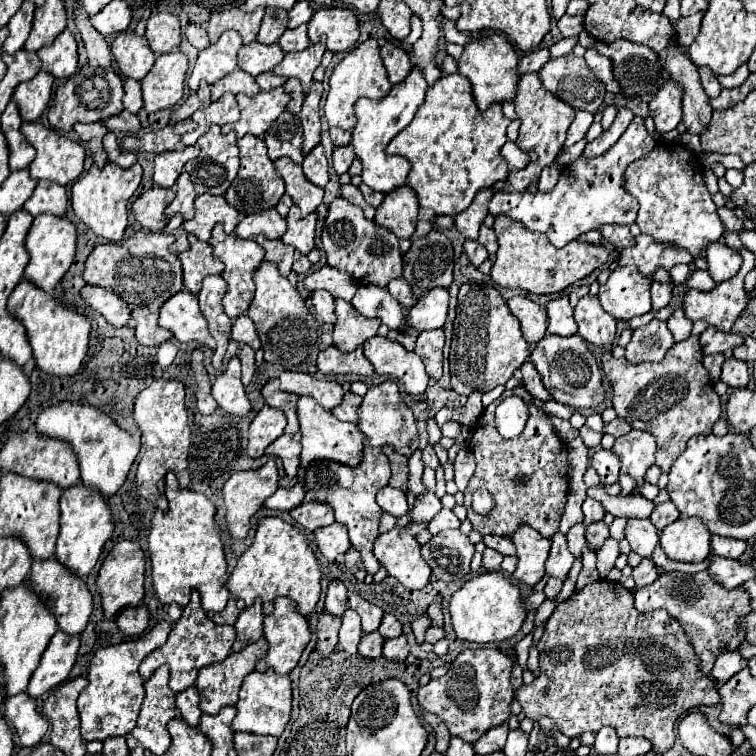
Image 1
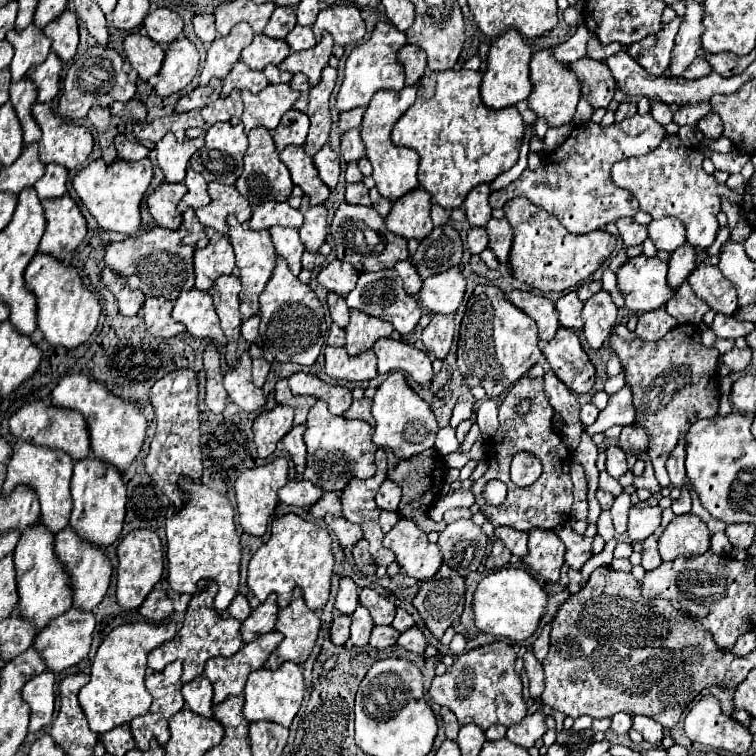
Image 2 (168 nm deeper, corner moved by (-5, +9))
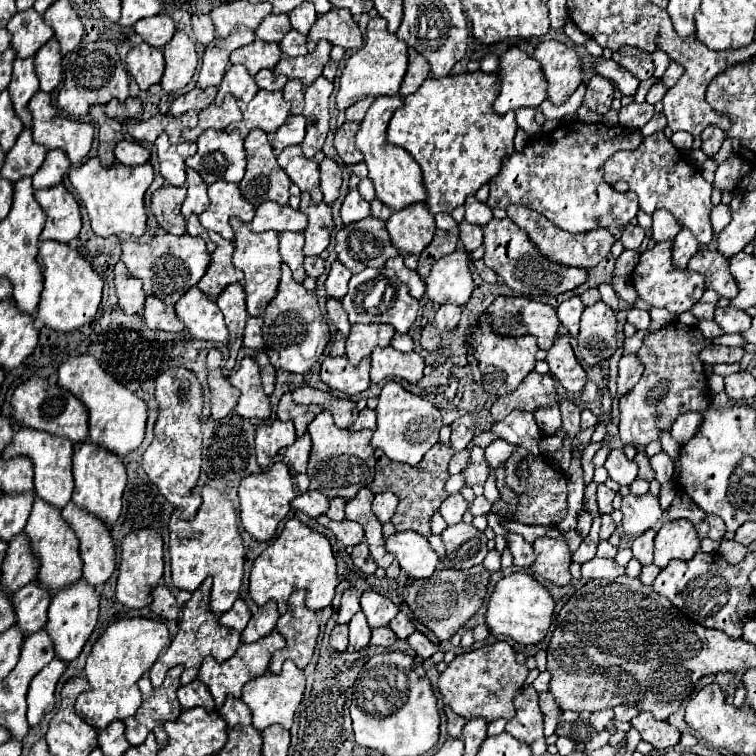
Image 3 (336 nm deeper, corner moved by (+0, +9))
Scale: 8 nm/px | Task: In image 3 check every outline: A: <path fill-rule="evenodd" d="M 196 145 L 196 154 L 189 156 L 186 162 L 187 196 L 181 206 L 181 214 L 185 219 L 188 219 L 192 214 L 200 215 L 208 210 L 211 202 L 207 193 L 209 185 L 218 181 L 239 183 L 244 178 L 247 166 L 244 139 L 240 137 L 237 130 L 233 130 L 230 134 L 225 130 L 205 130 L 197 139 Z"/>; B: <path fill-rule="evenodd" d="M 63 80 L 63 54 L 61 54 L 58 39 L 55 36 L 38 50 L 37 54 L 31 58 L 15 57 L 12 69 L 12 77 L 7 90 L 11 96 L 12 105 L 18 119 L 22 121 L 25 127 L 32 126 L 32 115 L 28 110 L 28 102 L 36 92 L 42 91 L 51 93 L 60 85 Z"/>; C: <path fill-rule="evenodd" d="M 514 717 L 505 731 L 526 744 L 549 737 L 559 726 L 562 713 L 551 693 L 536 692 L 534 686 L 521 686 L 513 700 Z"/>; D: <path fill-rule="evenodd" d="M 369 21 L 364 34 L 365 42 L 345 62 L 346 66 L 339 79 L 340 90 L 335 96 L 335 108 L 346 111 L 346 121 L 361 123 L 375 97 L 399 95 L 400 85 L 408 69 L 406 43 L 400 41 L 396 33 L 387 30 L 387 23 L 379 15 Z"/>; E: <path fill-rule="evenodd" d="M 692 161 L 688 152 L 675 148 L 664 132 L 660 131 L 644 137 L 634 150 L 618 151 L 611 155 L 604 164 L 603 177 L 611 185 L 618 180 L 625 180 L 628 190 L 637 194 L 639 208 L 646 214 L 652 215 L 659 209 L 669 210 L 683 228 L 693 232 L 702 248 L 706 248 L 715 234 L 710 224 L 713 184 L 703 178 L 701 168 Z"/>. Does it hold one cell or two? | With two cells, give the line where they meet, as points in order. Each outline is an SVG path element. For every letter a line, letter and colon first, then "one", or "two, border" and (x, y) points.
A: two, border (187, 167), (191, 167), (209, 184)
B: two, border (33, 57), (32, 63), (37, 76), (39, 90)
C: two, border (539, 693), (538, 706), (542, 714), (544, 736)
D: two, border (374, 97), (362, 97), (345, 110)
E: one

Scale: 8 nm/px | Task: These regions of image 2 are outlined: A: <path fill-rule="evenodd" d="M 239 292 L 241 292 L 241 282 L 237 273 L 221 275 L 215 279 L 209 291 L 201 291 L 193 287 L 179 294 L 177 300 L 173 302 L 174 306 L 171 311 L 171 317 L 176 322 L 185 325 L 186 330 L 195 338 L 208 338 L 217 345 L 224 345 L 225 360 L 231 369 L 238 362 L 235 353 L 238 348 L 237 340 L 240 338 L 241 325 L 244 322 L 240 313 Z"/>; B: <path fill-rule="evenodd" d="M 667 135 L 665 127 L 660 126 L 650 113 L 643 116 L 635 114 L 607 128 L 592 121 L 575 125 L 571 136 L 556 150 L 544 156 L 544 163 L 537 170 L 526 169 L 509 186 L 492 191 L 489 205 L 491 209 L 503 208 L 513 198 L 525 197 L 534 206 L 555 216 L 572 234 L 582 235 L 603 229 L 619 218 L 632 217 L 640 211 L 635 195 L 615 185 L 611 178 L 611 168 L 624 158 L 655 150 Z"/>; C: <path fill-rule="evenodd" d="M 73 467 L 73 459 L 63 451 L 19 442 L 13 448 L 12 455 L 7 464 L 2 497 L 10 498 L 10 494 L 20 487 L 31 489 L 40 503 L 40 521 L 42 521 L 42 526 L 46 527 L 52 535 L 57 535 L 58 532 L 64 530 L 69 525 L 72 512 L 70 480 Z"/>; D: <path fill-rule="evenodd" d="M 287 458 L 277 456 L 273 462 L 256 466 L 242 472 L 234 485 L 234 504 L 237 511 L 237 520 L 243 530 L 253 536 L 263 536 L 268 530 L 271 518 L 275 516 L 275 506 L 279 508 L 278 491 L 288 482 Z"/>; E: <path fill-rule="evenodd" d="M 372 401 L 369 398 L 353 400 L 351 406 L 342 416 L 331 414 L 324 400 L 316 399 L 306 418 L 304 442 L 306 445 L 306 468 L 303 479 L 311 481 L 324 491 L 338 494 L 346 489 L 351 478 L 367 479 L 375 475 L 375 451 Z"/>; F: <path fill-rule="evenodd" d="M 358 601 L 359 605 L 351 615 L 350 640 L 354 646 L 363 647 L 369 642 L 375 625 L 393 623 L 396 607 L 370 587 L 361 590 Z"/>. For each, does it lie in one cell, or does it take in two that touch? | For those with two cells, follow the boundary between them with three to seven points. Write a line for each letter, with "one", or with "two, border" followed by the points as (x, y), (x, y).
A: two, border (209, 291), (208, 293), (212, 297), (220, 329), (225, 338), (225, 345)
B: one
C: one
D: one
E: two, border (343, 417), (363, 419), (373, 427)
F: two, border (359, 603), (368, 611), (370, 618), (376, 624)

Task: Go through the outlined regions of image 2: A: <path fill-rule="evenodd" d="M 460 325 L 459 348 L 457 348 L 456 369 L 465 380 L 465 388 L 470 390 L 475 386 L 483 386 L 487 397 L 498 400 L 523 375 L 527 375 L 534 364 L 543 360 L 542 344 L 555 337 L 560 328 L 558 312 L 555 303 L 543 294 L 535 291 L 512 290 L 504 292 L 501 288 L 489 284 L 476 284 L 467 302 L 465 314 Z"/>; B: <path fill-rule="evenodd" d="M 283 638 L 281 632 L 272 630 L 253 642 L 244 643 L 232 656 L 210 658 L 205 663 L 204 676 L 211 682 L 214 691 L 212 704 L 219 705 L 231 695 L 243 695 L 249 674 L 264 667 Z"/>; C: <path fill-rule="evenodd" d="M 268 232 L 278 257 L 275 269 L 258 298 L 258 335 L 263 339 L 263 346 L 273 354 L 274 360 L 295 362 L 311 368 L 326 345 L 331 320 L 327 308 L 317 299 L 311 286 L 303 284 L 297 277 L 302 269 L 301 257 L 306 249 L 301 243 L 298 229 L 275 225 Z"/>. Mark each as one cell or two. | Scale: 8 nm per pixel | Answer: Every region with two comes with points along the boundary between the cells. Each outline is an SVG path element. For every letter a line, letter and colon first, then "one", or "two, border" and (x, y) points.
A: two, border (506, 293), (506, 298), (535, 322), (537, 337), (541, 344)
B: one
C: two, border (278, 257), (281, 256), (285, 260), (288, 269), (296, 276)

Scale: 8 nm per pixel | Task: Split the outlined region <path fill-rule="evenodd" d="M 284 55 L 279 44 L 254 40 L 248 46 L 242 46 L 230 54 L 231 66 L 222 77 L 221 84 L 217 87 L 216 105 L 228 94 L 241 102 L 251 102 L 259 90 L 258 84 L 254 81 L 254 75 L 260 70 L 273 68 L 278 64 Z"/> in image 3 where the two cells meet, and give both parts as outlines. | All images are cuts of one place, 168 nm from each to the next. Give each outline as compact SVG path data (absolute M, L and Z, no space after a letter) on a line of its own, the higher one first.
M254 40L248 46L242 46L230 54L231 65L241 64L254 77L260 70L273 68L284 55L279 44Z
M235 64L228 67L226 74L222 77L221 84L217 87L216 105L222 104L222 101L228 94L241 102L251 102L254 95L258 92L258 84L254 77L241 64Z

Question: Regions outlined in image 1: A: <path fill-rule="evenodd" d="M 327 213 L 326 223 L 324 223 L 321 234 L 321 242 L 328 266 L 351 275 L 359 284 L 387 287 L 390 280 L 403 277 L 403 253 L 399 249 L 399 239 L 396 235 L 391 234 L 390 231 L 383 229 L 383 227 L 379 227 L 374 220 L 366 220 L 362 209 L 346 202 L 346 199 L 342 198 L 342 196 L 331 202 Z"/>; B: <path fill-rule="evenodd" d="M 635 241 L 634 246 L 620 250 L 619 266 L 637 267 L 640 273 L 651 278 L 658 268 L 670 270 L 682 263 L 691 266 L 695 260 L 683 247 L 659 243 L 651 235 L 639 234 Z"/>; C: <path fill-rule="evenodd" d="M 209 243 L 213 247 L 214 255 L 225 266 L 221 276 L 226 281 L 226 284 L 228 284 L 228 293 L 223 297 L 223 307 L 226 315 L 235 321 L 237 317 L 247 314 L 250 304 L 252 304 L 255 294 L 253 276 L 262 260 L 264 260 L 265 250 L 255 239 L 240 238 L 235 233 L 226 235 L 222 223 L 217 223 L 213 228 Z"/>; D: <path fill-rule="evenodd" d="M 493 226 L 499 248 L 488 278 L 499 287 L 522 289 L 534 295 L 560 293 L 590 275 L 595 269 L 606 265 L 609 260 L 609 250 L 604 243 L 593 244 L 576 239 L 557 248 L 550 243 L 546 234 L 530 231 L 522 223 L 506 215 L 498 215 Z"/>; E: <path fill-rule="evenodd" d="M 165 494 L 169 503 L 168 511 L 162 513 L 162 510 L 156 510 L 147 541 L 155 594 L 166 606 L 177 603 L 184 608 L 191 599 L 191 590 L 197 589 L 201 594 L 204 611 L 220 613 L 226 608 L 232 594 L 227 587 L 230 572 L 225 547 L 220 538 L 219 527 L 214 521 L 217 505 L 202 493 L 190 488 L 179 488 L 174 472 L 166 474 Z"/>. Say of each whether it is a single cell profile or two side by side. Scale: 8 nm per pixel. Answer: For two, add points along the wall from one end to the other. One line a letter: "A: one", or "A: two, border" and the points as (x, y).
A: one
B: one
C: one
D: one
E: one

